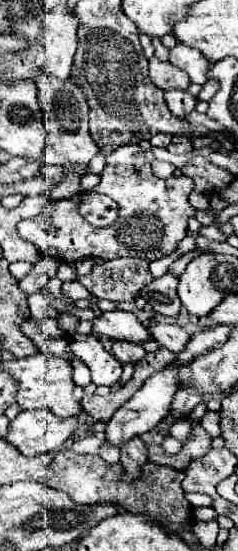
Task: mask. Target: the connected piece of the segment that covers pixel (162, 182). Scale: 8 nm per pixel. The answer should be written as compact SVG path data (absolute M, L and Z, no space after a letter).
M125 144L125 146L119 146L115 152L107 154L107 164L105 164L105 170L101 172L101 182L93 188L93 192L103 192L119 204L119 218L115 220L115 224L111 224L107 228L95 228L95 226L87 224L77 212L79 202L75 196L69 200L51 200L49 206L45 206L39 216L21 220L17 224L17 232L23 240L33 242L41 250L41 254L47 254L59 262L75 262L75 260L83 260L89 256L91 258L99 256L103 260L113 260L113 258L121 258L121 256L137 256L137 258L145 258L145 260L153 262L157 258L173 254L177 250L179 242L187 236L187 220L195 216L195 208L189 204L191 190L193 190L193 180L189 180L185 176L157 178L151 170L151 164L147 162L141 146Z

